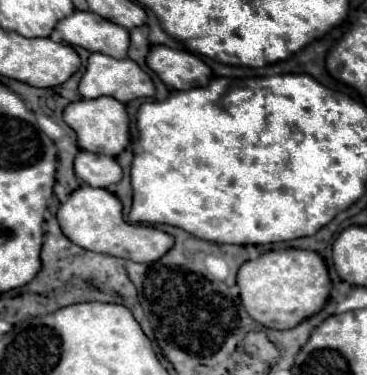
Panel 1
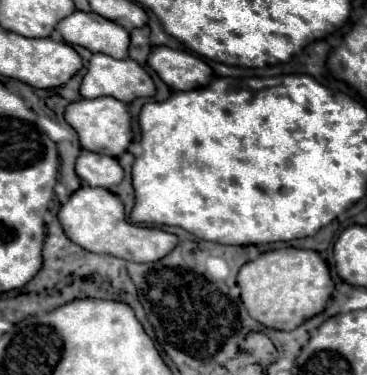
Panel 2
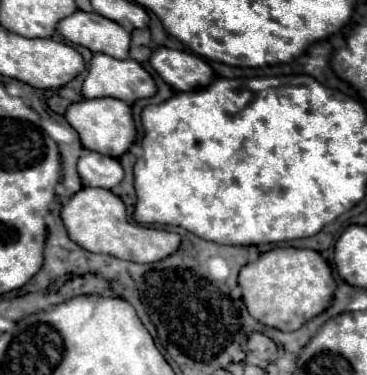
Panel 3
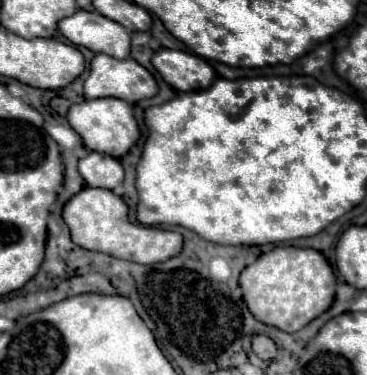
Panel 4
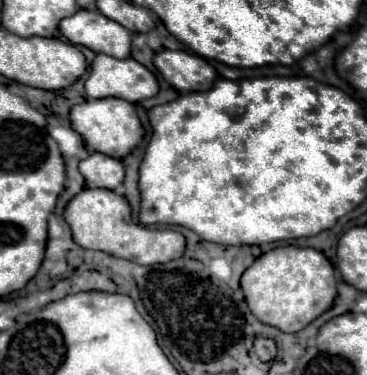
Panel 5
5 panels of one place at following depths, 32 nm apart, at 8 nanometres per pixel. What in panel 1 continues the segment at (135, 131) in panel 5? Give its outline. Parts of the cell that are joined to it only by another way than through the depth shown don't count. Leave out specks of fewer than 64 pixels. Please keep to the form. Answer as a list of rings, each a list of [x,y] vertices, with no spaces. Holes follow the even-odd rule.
[[[100,96],[96,100],[78,100],[64,108],[64,122],[76,132],[78,146],[88,152],[118,156],[130,144],[130,118],[126,106],[120,104],[116,98]]]

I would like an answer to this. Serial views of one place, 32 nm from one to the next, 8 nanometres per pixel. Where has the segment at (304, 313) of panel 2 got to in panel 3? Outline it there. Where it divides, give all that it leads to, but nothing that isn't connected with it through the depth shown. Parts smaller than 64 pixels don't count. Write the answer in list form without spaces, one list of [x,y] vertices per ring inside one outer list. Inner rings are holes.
[[[274,248],[260,254],[256,262],[246,264],[240,270],[238,284],[242,288],[242,300],[248,312],[262,324],[278,328],[282,332],[294,332],[308,320],[322,314],[336,290],[336,282],[328,262],[316,252],[306,248]]]

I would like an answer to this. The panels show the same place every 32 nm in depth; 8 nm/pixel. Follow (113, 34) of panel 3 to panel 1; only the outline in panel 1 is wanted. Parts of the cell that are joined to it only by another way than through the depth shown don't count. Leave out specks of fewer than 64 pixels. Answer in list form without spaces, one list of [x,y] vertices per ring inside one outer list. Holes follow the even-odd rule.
[[[76,10],[68,18],[60,20],[56,30],[70,46],[82,46],[90,52],[104,52],[116,58],[128,56],[128,30],[110,20],[104,20],[102,16],[96,16],[94,12]]]

